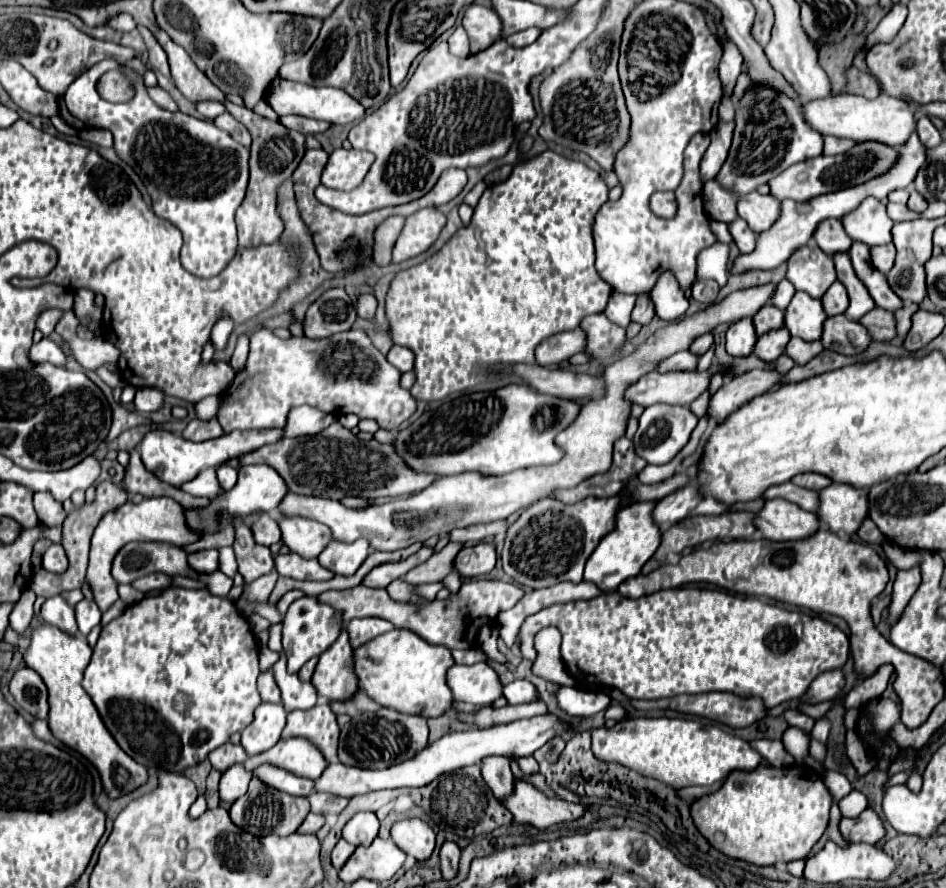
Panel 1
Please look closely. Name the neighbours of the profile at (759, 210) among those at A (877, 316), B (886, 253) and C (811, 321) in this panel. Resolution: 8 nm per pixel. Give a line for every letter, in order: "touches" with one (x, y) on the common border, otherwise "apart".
A: apart
B: apart
C: apart

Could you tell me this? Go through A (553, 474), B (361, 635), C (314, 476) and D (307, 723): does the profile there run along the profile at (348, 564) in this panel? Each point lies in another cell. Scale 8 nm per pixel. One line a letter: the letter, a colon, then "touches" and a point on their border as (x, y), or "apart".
A: touches (354, 541)
B: apart
C: apart
D: apart

